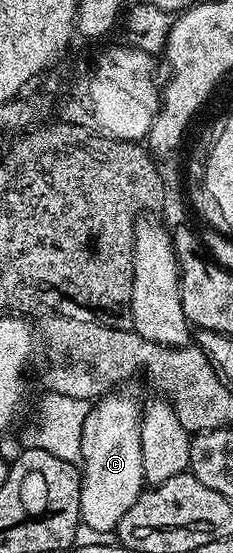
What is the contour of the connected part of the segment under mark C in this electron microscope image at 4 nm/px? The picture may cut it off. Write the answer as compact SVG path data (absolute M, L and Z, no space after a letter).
M106 393L92 404L90 412L87 413L86 420L83 423L82 433L82 461L83 474L81 476L81 521L87 528L93 531L109 531L116 532L119 521L123 517L123 513L127 513L127 509L131 509L131 505L135 503L141 495L143 488L146 486L145 470L143 469L143 449L141 448L141 417L143 414L142 404L137 404L129 395L113 395L117 393Z

